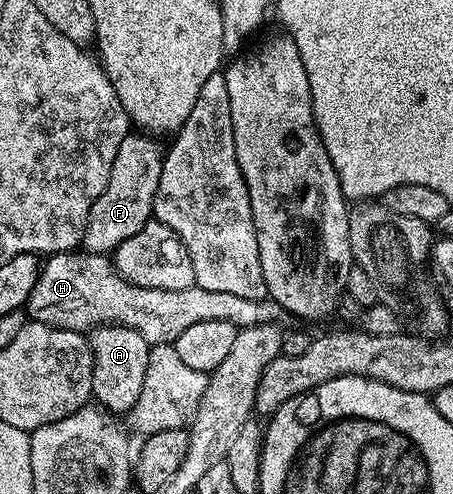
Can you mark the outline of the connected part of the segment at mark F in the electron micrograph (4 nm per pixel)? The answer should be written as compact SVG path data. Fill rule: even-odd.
M130 132L125 135L123 144L119 144L119 152L115 152L115 164L111 164L111 176L107 180L107 188L95 200L91 212L87 216L85 231L80 245L88 253L112 255L123 240L135 236L143 224L153 218L153 201L161 175L161 159L163 146L144 132Z

